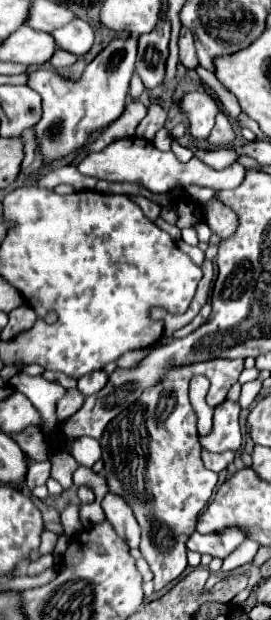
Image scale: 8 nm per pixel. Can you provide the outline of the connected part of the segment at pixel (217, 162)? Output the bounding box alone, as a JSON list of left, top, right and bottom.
[194,147,236,169]

